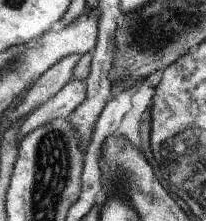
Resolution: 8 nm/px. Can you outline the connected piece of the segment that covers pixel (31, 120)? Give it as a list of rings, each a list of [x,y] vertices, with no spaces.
[[[73,78],[65,83],[60,91],[38,106],[30,115],[26,115],[21,122],[20,131],[18,131],[16,147],[23,135],[30,133],[40,124],[54,118],[66,118],[70,115],[75,107],[78,107],[85,100],[85,93],[85,80]]]

